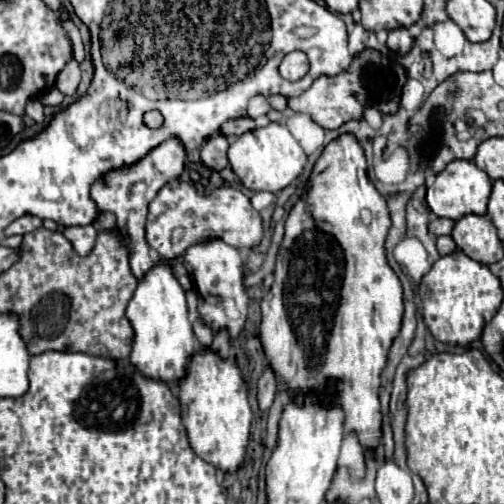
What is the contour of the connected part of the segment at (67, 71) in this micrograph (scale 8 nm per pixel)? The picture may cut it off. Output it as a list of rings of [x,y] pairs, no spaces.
[[[72,59],[58,75],[58,81],[56,81],[56,87],[64,93],[64,95],[74,95],[76,89],[78,89],[78,83],[80,83],[80,67],[78,63]]]

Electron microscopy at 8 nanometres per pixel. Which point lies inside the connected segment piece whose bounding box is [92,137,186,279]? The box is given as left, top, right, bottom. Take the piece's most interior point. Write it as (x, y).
(126, 192)

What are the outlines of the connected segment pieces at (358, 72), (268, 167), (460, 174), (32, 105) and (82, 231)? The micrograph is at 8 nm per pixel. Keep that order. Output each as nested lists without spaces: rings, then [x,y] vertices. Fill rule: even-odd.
[[[364,49],[344,73],[334,77],[318,77],[308,91],[288,99],[288,107],[298,113],[308,113],[324,129],[338,129],[350,119],[362,119],[366,105],[376,107],[380,113],[398,111],[400,91],[404,83],[406,71],[400,63],[390,63],[384,55],[378,55],[372,49]]]
[[[272,121],[266,127],[258,127],[236,137],[228,149],[228,161],[244,187],[248,187],[250,191],[276,193],[288,187],[302,173],[306,165],[306,153],[300,147],[300,143],[292,137],[292,133],[286,129],[286,125]]]
[[[456,159],[448,163],[442,173],[436,175],[434,185],[428,189],[426,201],[432,213],[436,213],[438,217],[448,217],[456,221],[468,213],[486,215],[490,191],[492,191],[492,179],[482,169],[476,167],[474,160]]]
[[[32,99],[28,105],[26,105],[26,115],[30,119],[34,119],[36,123],[42,123],[44,121],[44,105],[38,101],[38,99]]]
[[[86,225],[86,227],[64,227],[62,235],[74,245],[76,253],[82,255],[82,257],[92,251],[94,241],[96,241],[96,231],[94,231],[92,225]]]

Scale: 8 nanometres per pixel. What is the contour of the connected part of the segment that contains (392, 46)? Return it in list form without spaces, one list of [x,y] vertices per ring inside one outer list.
[[[394,29],[388,33],[386,45],[390,51],[404,55],[404,53],[408,53],[408,49],[412,49],[412,37],[410,37],[408,29]]]

